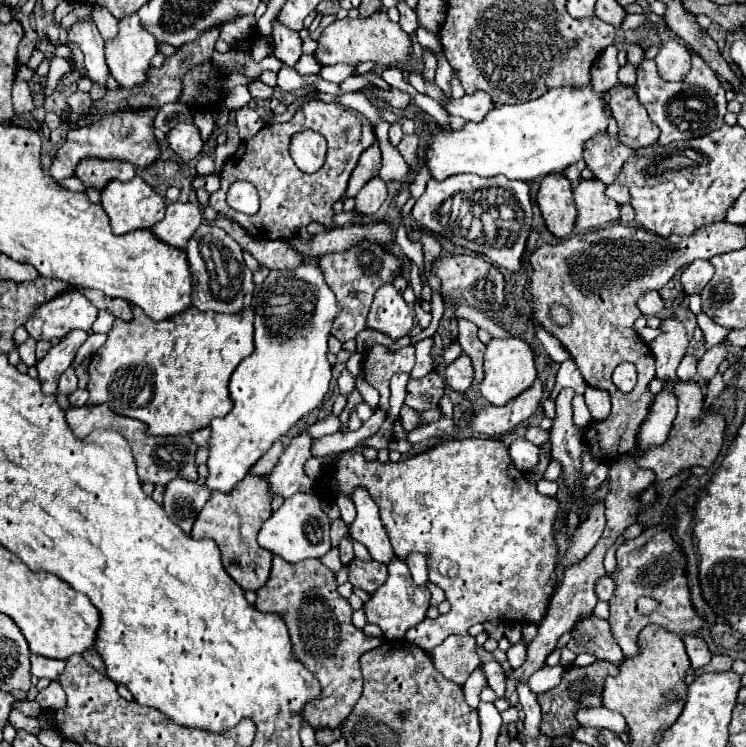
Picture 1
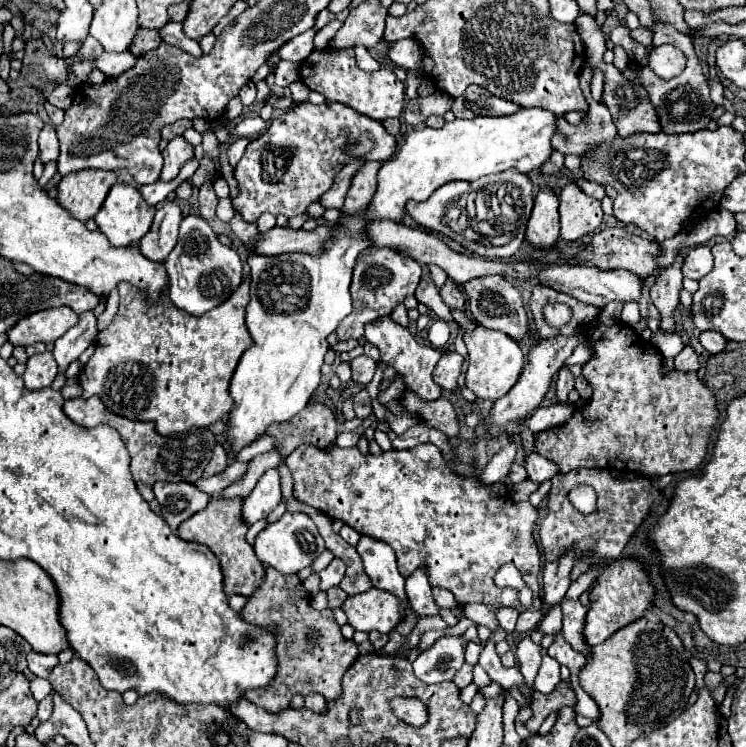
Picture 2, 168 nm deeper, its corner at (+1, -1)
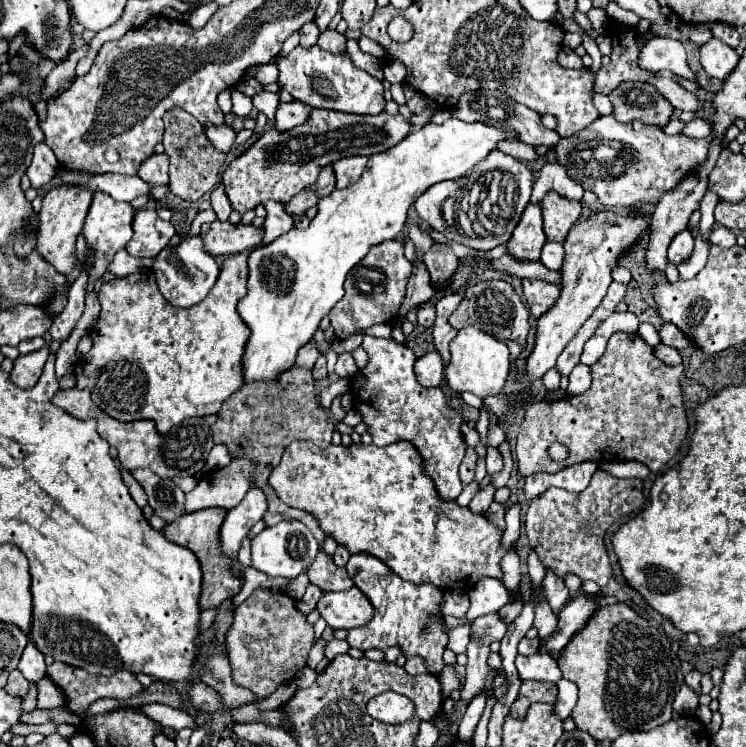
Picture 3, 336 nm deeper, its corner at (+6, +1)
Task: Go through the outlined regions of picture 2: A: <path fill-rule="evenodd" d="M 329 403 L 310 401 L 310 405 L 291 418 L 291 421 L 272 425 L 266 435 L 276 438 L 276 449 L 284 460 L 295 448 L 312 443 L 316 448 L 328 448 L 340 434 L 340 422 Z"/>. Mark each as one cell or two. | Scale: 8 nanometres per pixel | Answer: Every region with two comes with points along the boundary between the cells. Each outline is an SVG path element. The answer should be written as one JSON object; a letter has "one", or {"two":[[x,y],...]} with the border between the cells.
{"A":"one"}

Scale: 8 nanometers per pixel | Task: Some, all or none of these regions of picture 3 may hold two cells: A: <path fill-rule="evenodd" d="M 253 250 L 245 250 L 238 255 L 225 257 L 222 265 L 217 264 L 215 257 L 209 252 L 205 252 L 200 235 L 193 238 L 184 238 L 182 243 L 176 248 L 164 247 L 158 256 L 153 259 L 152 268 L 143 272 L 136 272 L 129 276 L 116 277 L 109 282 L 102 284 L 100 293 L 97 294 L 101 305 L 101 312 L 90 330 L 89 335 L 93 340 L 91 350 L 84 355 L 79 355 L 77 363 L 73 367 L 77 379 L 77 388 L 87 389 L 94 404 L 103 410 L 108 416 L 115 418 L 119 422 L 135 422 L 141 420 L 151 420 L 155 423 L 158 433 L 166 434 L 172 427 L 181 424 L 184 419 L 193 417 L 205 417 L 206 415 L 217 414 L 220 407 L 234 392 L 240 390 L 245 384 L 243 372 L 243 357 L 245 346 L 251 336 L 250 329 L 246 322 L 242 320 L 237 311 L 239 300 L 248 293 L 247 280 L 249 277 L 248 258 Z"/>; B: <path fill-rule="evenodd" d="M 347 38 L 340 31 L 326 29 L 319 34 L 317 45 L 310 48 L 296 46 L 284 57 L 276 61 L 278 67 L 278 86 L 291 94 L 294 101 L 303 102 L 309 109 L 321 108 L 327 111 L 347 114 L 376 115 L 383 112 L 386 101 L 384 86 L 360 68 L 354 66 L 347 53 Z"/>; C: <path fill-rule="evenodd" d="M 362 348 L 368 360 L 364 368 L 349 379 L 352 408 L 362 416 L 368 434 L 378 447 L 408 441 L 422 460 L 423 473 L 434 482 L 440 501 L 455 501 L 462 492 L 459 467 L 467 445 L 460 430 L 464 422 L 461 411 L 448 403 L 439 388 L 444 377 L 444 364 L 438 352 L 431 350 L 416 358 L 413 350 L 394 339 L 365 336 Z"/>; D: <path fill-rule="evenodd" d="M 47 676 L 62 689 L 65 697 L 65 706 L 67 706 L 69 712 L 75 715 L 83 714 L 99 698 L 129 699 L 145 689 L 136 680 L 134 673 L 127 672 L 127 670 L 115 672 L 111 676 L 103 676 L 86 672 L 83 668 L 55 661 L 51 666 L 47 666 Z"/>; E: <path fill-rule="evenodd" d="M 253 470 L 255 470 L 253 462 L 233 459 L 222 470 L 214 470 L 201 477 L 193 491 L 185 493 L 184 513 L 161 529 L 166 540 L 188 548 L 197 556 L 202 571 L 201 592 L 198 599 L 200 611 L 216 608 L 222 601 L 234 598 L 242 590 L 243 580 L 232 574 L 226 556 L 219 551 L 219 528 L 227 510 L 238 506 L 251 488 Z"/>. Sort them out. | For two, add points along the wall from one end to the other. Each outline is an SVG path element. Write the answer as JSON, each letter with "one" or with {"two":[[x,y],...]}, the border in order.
{"A":{"two":[[220,265],[208,293],[189,307],[172,304],[157,289],[152,269]]},"B":{"two":[[317,45],[331,53],[347,53]]},"C":{"two":[[417,358],[413,363],[415,378],[424,387],[438,388]]},"D":"one","E":{"two":[[226,511],[221,507],[214,506],[189,513],[184,512]]}}

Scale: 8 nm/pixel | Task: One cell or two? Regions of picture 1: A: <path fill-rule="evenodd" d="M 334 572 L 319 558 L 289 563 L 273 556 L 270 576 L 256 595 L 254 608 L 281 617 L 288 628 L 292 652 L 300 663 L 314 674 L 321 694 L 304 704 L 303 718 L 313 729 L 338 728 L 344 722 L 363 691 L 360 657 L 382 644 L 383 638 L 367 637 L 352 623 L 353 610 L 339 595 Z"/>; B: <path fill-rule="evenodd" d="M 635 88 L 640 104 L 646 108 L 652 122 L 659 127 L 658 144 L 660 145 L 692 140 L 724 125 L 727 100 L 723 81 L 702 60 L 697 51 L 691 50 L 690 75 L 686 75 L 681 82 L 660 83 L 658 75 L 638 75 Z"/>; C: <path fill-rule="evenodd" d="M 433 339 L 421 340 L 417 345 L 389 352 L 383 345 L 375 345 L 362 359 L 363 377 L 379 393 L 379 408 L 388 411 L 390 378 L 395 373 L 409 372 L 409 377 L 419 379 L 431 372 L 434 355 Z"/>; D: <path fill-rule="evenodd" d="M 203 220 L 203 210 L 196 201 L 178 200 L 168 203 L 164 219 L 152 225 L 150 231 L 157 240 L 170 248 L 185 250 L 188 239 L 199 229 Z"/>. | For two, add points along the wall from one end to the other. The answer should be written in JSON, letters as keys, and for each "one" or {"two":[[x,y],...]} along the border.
{"A":"one","B":"one","C":{"two":[[415,347],[414,363],[408,371]]},"D":"one"}

